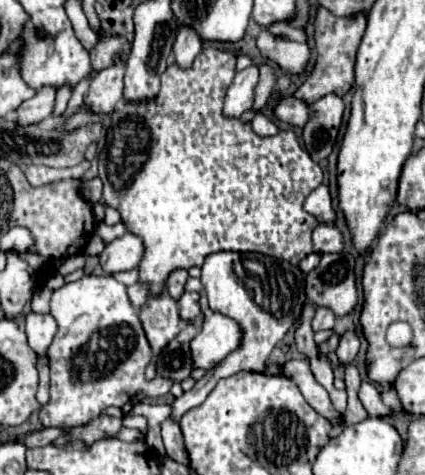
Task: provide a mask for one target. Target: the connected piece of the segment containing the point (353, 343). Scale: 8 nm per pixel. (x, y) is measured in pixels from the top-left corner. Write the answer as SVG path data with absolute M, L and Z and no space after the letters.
M345 332L341 336L341 340L339 340L337 350L335 350L337 358L341 360L341 364L351 364L355 360L357 352L359 352L359 338L357 338L357 334L355 332Z

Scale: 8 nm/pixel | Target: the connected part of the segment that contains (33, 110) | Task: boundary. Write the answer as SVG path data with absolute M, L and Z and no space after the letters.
M41 88L33 98L25 100L19 106L17 114L17 124L19 126L29 126L45 120L55 104L55 88Z

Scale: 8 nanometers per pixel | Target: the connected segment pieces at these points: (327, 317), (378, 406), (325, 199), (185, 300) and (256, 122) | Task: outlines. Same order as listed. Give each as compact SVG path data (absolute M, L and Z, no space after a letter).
M317 308L315 310L315 318L313 318L313 330L331 330L335 324L335 316L333 312L329 312L329 308Z
M363 382L361 390L359 390L359 400L365 406L365 410L369 412L369 416L385 416L385 414L391 412L391 408L387 408L381 402L379 390L373 384L369 384L369 382Z
M321 184L319 188L315 188L307 196L303 210L309 212L311 216L315 216L321 224L331 224L335 220L335 212L333 212L333 206L331 206L331 196L329 196L327 186Z
M185 292L181 298L179 298L179 314L185 322L191 322L195 316L199 316L201 308L199 308L199 294L197 292Z
M257 114L253 120L251 120L251 130L257 134L257 136L273 136L273 134L277 134L279 130L277 130L277 124L273 122L273 120L269 120L269 118L265 118L265 116L261 116L261 114Z

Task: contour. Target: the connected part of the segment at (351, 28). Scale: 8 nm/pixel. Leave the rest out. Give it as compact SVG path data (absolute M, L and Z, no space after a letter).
M319 8L315 18L315 42L317 42L317 64L313 72L307 76L307 80L301 84L301 88L293 94L295 98L303 100L305 104L313 104L319 98L327 94L345 96L353 86L353 68L355 68L355 54L359 48L359 42L365 34L365 14L357 16L333 16L329 10Z

